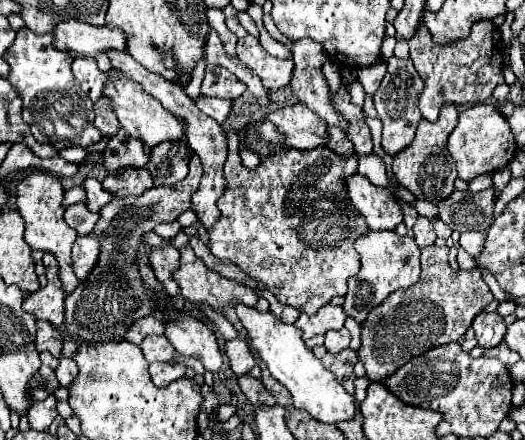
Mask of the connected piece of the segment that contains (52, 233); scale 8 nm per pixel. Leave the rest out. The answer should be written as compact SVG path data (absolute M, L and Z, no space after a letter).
M42 170L30 172L16 186L16 206L26 222L24 240L28 242L28 246L32 250L48 250L56 256L56 260L60 264L60 280L64 284L64 290L72 292L78 286L78 278L72 270L72 260L70 260L70 250L76 240L76 230L66 226L66 220L64 220L66 208L62 206L62 200L64 200L64 188L62 188L60 180L48 172L42 172Z

